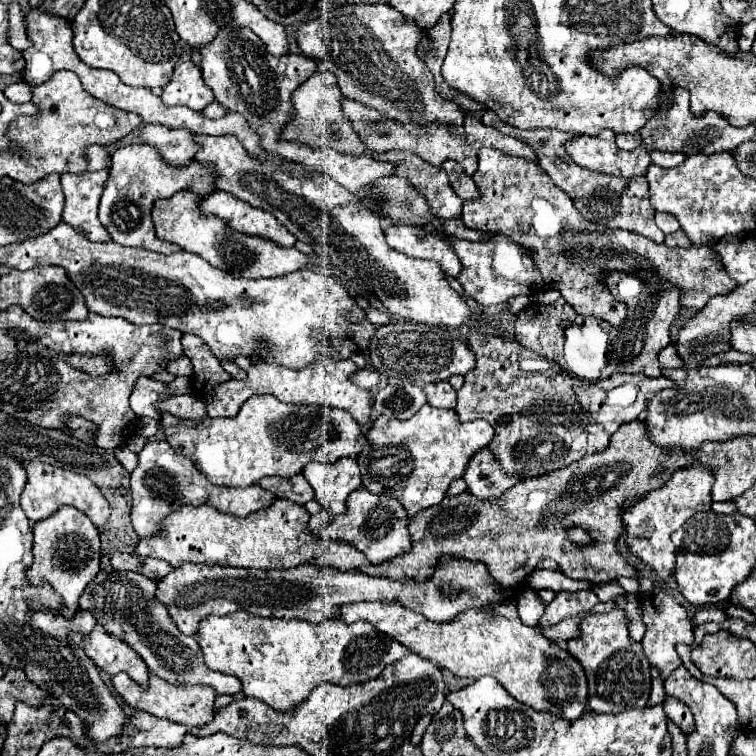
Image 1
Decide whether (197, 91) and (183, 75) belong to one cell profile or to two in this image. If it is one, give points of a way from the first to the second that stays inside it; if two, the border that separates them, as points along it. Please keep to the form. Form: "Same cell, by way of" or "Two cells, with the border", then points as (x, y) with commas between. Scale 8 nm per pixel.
Same cell, by way of (192, 82)

